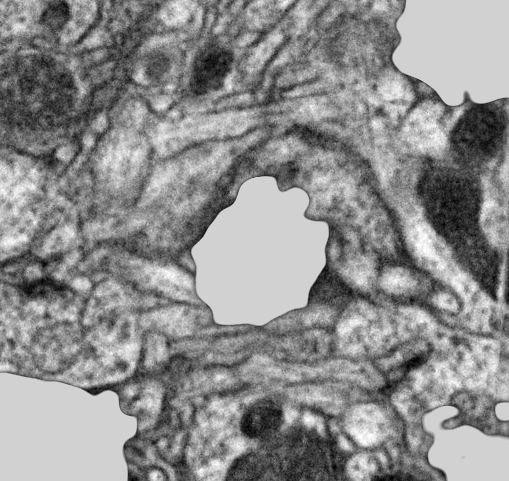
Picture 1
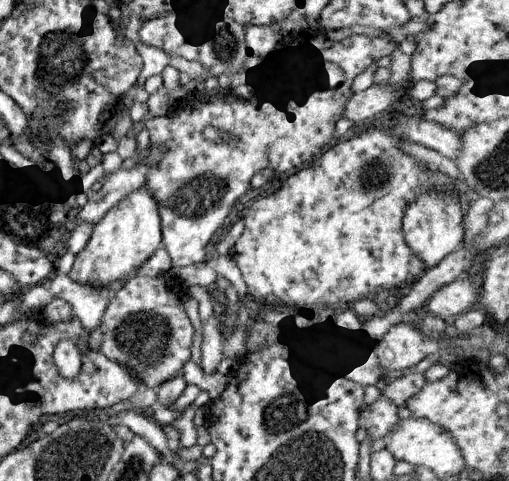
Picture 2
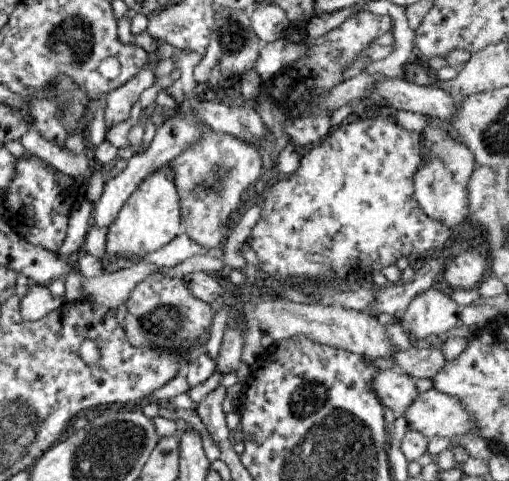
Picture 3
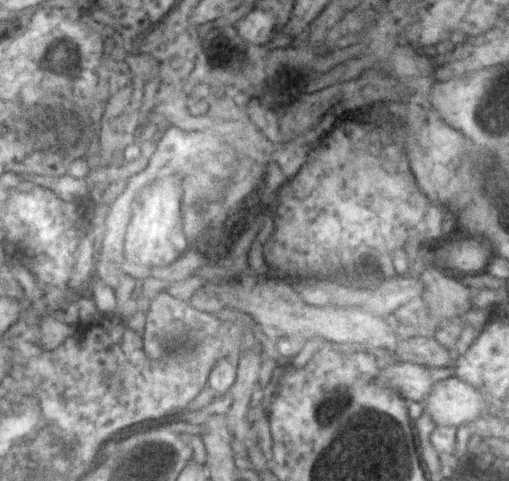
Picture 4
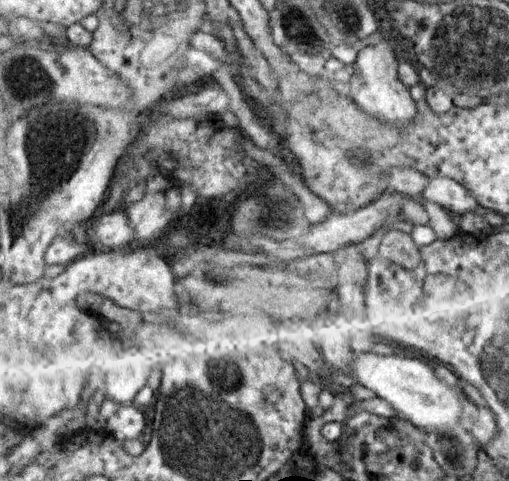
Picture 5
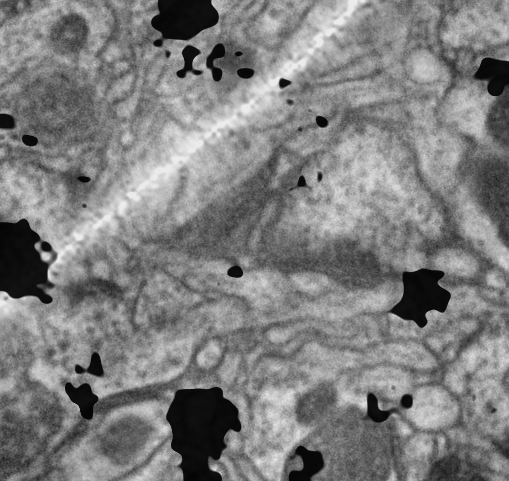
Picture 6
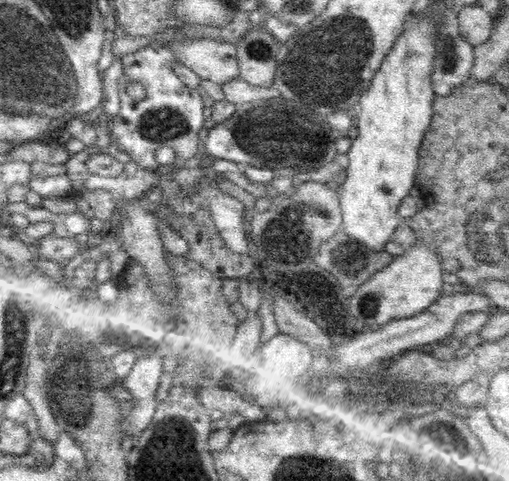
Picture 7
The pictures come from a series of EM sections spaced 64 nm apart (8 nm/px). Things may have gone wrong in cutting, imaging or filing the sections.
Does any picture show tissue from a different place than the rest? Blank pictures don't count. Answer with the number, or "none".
7

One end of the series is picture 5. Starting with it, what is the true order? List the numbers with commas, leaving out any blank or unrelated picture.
5, 1, 6, 4, 3, 2

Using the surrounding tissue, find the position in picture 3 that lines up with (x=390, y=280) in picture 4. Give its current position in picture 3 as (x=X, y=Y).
(x=378, y=286)

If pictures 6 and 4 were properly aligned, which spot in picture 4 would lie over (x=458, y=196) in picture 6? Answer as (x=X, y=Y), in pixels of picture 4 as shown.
(x=454, y=189)

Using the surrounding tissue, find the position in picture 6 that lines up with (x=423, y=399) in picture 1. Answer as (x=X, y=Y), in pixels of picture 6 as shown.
(x=476, y=378)

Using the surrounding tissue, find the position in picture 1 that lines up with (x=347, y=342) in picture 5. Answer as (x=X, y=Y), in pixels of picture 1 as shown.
(x=140, y=391)

